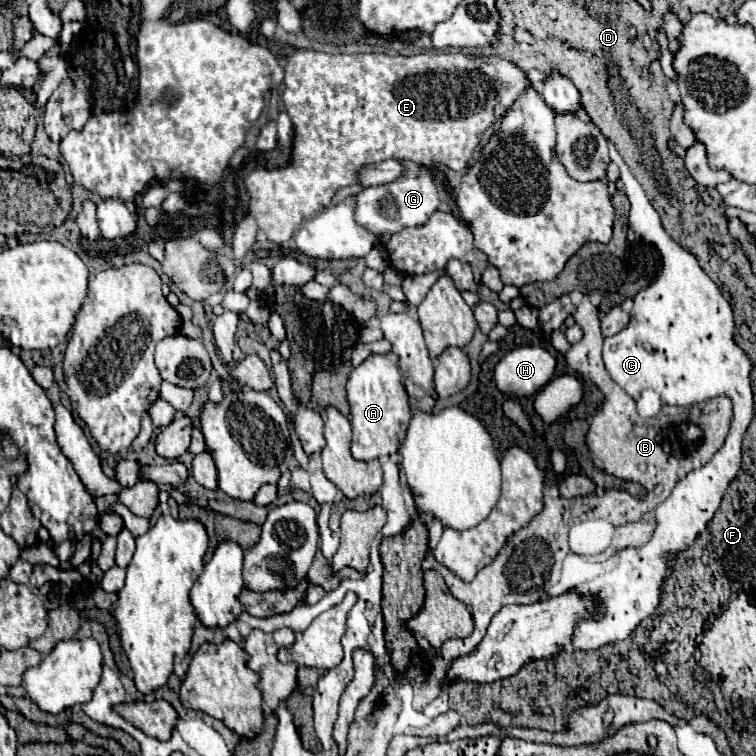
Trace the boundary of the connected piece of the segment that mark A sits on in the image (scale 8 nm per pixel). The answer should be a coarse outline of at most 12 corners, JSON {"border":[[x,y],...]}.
{"border":[[398,356],[348,378],[352,456],[394,454],[414,412]]}

